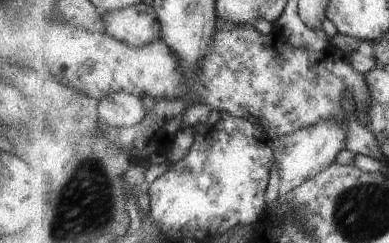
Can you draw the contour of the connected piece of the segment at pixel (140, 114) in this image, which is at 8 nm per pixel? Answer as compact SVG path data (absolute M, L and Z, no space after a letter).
M131 92L109 93L99 102L99 121L111 126L112 129L136 126L148 116L145 114L147 110L143 100Z

